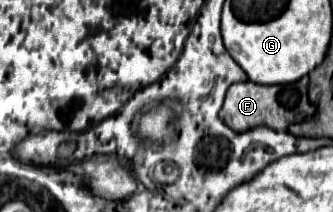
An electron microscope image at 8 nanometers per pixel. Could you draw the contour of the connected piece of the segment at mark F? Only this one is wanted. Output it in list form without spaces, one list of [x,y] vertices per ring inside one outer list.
[[[303,77],[301,81],[293,85],[269,85],[269,87],[257,85],[253,81],[233,83],[227,91],[219,117],[233,131],[247,131],[259,125],[265,125],[277,131],[287,131],[291,123],[297,123],[297,121],[303,121],[315,115],[315,107],[311,105],[307,97],[307,83],[309,83],[307,77]]]

